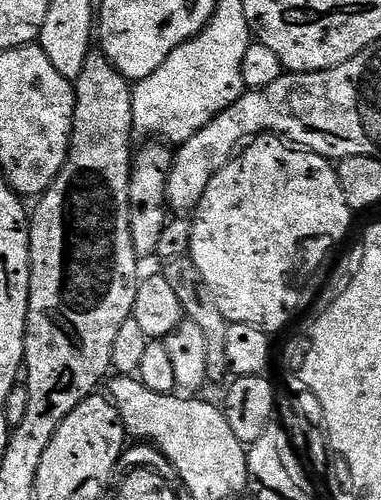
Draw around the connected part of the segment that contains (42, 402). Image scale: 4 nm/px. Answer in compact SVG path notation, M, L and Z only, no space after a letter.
M102 54L88 55L86 62L83 63L81 74L73 83L75 85L75 117L73 118L73 130L71 131L71 151L67 154L66 167L60 172L57 181L60 188L58 195L59 232L55 232L55 244L59 244L59 248L55 248L55 260L51 260L51 256L47 256L47 260L43 260L43 256L39 256L39 252L35 252L35 300L29 300L28 306L28 312L31 313L31 340L24 340L23 363L25 365L25 380L27 376L25 396L31 399L31 416L35 416L35 420L39 420L39 416L43 416L43 420L47 420L47 416L51 416L51 424L55 424L55 416L66 418L81 401L87 399L98 389L95 387L99 383L99 387L104 383L105 377L112 371L111 355L113 354L114 340L117 339L118 332L132 319L133 300L141 281L141 273L139 274L140 261L136 257L135 248L132 246L131 240L129 238L125 239L124 228L124 225L129 220L127 213L129 208L127 187L131 184L131 166L133 163L133 151L131 152L131 136L133 137L131 88L128 81L124 80L111 67L107 57Z

